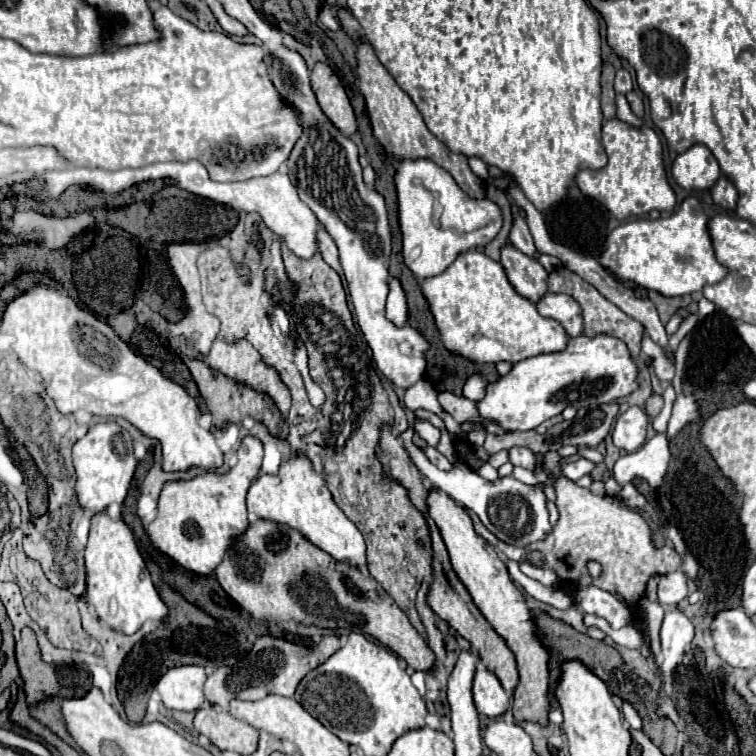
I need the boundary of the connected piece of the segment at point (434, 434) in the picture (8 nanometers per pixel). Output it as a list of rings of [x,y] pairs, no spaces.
[[[415,420],[415,432],[419,432],[419,436],[429,444],[429,446],[437,446],[439,444],[439,438],[441,438],[441,432],[435,428],[435,426],[431,426],[429,422],[425,422],[425,420]]]

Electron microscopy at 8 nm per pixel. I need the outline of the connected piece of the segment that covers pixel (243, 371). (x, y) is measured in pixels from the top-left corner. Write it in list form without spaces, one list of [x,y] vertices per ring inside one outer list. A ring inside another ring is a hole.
[[[219,338],[219,340],[213,342],[211,354],[209,354],[209,356],[203,356],[203,362],[205,362],[209,368],[225,374],[227,378],[231,378],[231,380],[235,380],[235,382],[239,382],[239,384],[243,384],[243,386],[249,386],[249,388],[253,388],[253,390],[257,390],[257,392],[261,392],[261,394],[267,394],[267,396],[277,404],[281,416],[287,418],[289,406],[291,406],[291,394],[289,394],[289,390],[287,390],[285,384],[281,382],[281,378],[279,378],[279,374],[275,372],[275,368],[267,366],[267,364],[261,360],[259,352],[257,352],[247,340],[239,340],[237,344],[231,344],[231,342]]]

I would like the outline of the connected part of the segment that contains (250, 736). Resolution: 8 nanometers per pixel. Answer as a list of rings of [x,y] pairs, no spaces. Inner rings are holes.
[[[197,710],[195,730],[205,734],[219,750],[233,750],[239,754],[253,754],[257,750],[259,732],[223,710]]]

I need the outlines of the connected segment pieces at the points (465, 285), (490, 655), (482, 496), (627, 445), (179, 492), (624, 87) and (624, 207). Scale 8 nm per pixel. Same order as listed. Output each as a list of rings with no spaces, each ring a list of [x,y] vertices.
[[[467,250],[457,256],[457,260],[437,278],[425,278],[421,280],[421,290],[429,302],[429,310],[435,314],[435,324],[441,336],[443,346],[459,354],[471,362],[481,362],[481,364],[497,364],[501,360],[505,362],[521,362],[531,356],[547,354],[547,352],[561,352],[567,346],[567,334],[563,326],[555,320],[543,318],[537,308],[523,296],[519,296],[513,286],[509,284],[505,270],[499,262],[491,260],[479,250]]]
[[[429,522],[429,528],[431,528],[431,538],[433,538],[433,584],[431,584],[431,592],[427,596],[427,602],[429,606],[443,618],[449,622],[451,628],[455,628],[465,640],[471,642],[471,648],[479,652],[481,656],[481,662],[487,666],[487,670],[491,670],[499,682],[503,684],[503,688],[511,694],[519,682],[519,674],[517,674],[517,662],[513,658],[513,652],[509,650],[509,646],[505,644],[505,640],[493,630],[493,626],[485,620],[485,616],[477,610],[469,590],[465,590],[465,584],[457,578],[455,570],[451,568],[451,562],[449,562],[449,554],[447,554],[447,548],[445,548],[445,542],[441,538],[441,532],[437,530],[437,524],[435,522]]]
[[[413,428],[403,432],[401,440],[405,442],[405,448],[407,448],[411,460],[415,462],[415,466],[421,470],[425,482],[429,486],[437,486],[439,490],[449,494],[457,504],[471,508],[481,518],[481,522],[487,526],[487,530],[491,530],[501,542],[513,544],[513,546],[521,546],[521,548],[529,546],[533,542],[545,540],[549,530],[551,530],[549,510],[547,510],[547,496],[545,496],[541,486],[555,484],[555,480],[559,476],[565,476],[565,478],[577,482],[581,476],[589,474],[593,470],[593,466],[595,466],[593,462],[579,458],[575,462],[563,464],[557,474],[547,474],[547,478],[541,484],[537,484],[537,486],[527,486],[527,484],[519,482],[517,478],[513,478],[513,476],[505,476],[505,478],[499,478],[495,482],[489,482],[489,480],[481,478],[477,472],[469,470],[465,464],[457,464],[457,462],[453,464],[451,470],[439,470],[437,466],[433,466],[425,458],[425,454],[415,444],[411,444],[411,436],[413,436]]]
[[[630,407],[625,414],[617,418],[617,424],[613,428],[613,442],[617,448],[625,452],[635,452],[647,438],[646,412],[640,407]]]
[[[247,436],[237,452],[239,460],[229,474],[207,472],[189,482],[169,482],[159,496],[159,514],[149,524],[151,542],[189,572],[207,576],[215,572],[225,550],[249,528],[245,496],[261,472],[263,446],[257,438]]]
[[[621,68],[621,70],[617,70],[617,76],[615,76],[615,92],[619,92],[619,94],[627,94],[629,90],[633,90],[631,74],[629,74],[629,70]]]
[[[617,118],[603,122],[603,148],[609,162],[601,170],[581,170],[575,176],[579,190],[601,202],[617,220],[635,218],[651,210],[673,210],[675,192],[663,168],[663,146],[653,128],[635,128]]]

